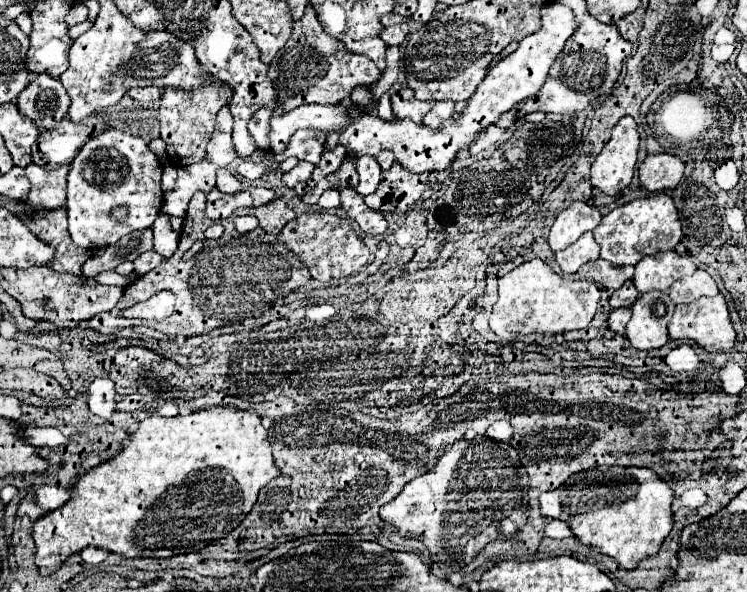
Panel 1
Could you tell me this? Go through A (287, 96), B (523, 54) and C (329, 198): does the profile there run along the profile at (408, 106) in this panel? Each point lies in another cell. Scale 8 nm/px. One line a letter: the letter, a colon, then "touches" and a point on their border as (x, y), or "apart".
A: apart
B: touches (408, 118)
C: apart

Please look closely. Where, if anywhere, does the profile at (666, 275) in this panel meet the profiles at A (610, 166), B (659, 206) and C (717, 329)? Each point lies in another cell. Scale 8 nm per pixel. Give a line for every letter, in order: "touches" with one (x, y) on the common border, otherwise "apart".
A: apart
B: touches (654, 253)
C: apart

